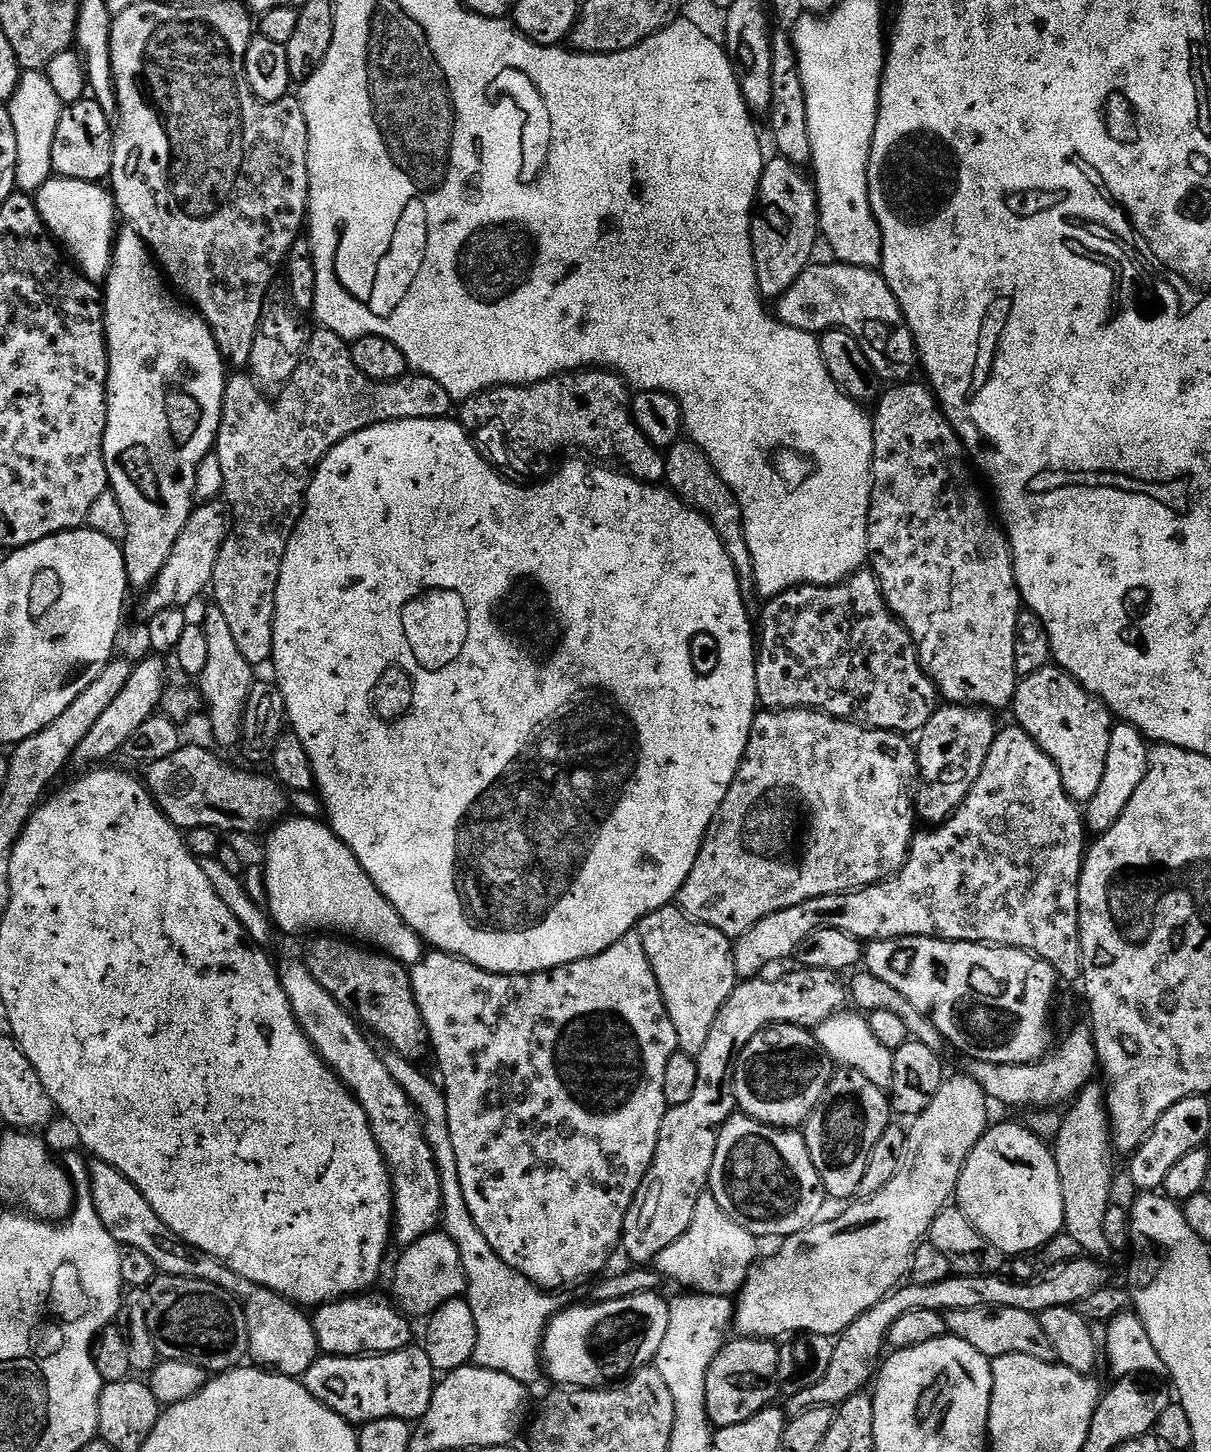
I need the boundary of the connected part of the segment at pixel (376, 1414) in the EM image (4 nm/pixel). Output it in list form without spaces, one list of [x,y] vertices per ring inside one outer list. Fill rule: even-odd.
[[[409,1346],[397,1352],[366,1356],[317,1355],[302,1383],[318,1402],[353,1426],[363,1426],[378,1418],[420,1420],[431,1404],[432,1391],[438,1383],[437,1373],[423,1347]]]

